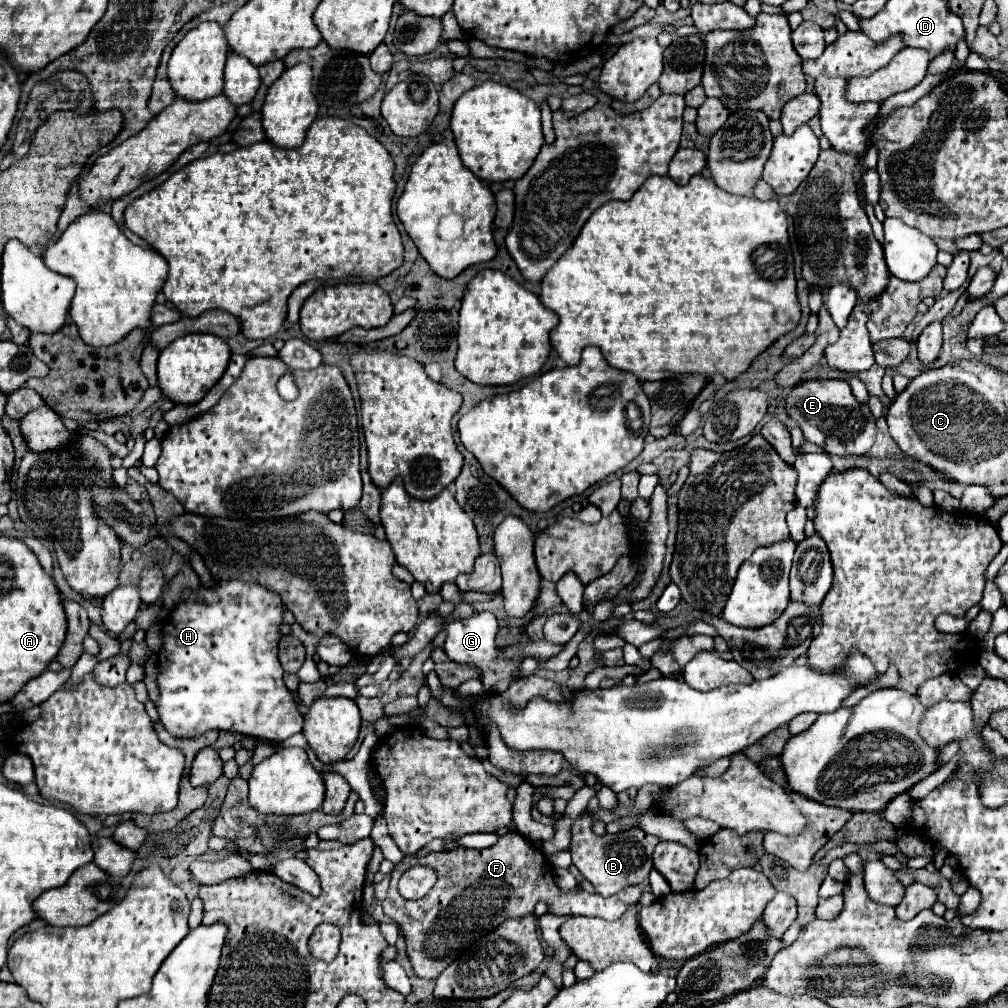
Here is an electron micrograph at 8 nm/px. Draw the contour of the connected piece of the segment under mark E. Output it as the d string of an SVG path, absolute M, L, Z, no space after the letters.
M811 378L797 384L787 400L785 410L789 418L801 428L807 442L821 446L827 454L859 456L875 442L875 418L867 404L859 404L851 394L851 386L843 378Z

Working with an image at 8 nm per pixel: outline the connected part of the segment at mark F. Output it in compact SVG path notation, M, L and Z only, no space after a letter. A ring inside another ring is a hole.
M507 832L495 846L485 850L457 848L453 852L431 852L427 856L405 856L391 874L389 894L383 910L403 930L407 956L415 976L435 980L465 944L475 944L493 932L507 918L521 918L533 912L537 902L547 902L551 912L565 916L599 916L603 920L619 920L629 904L637 904L643 890L639 886L603 898L585 890L563 892L553 880L553 868L545 854L537 850L519 832ZM415 864L433 864L439 874L433 890L421 900L405 900L397 892L397 882L405 870Z

